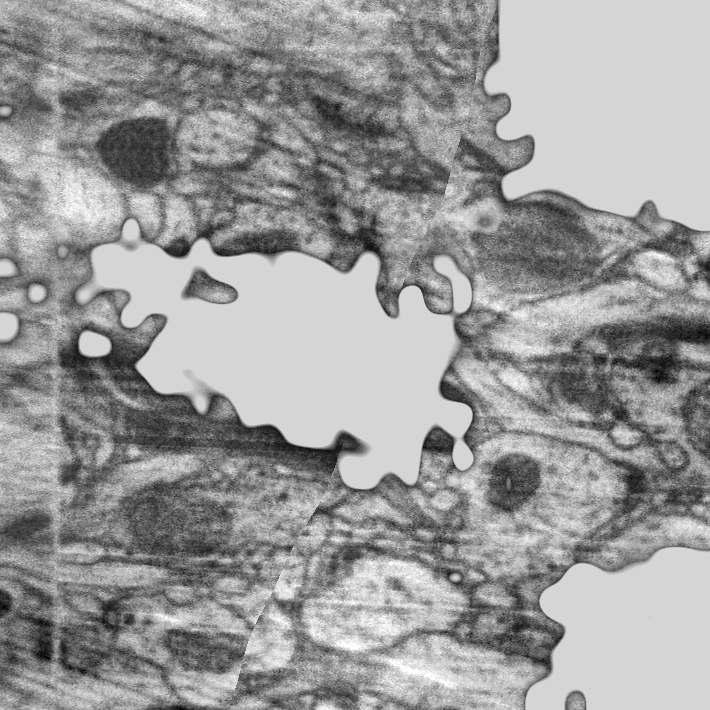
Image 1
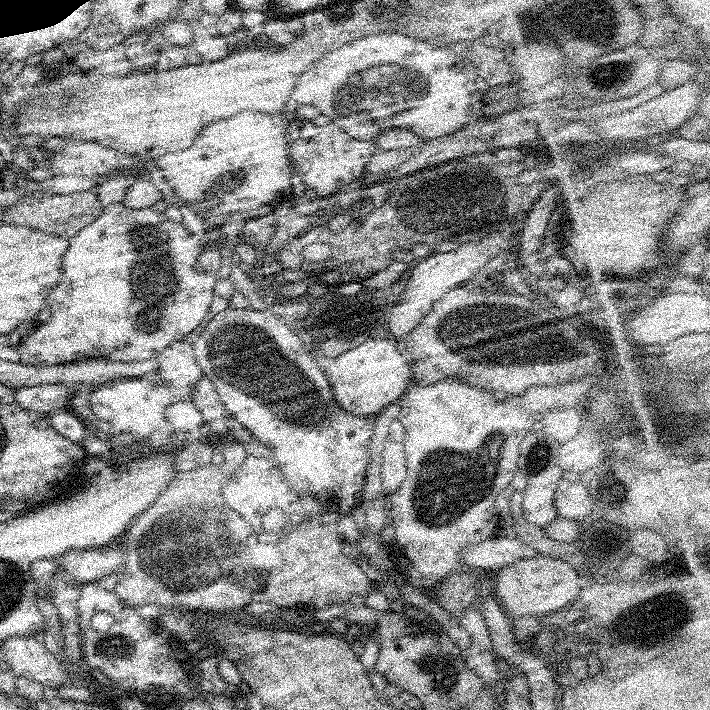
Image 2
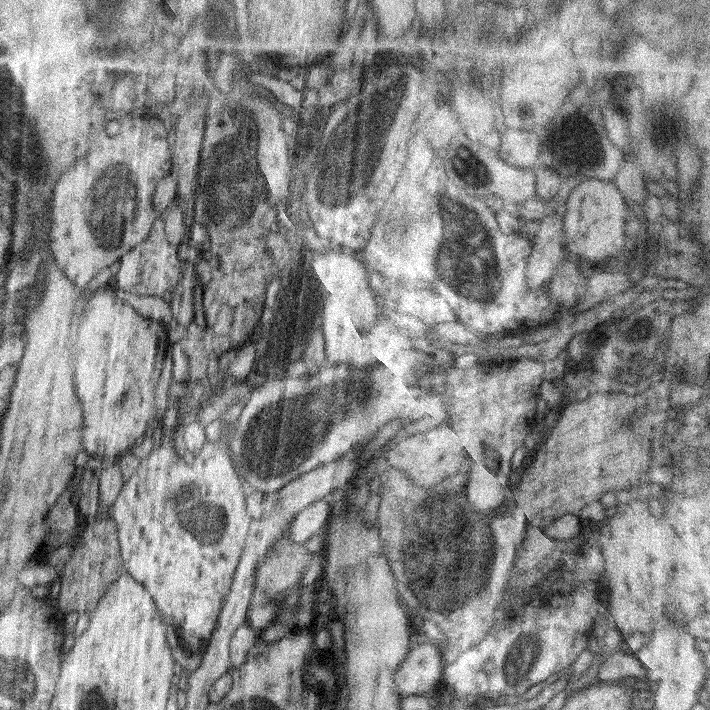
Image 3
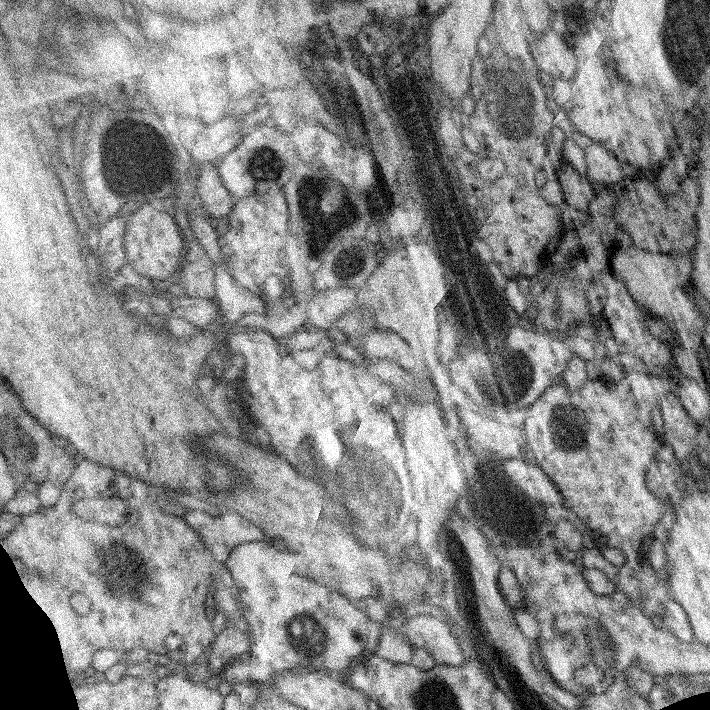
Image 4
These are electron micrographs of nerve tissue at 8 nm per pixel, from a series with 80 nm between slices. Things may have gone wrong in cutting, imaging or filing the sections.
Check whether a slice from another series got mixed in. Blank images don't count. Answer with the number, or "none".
none

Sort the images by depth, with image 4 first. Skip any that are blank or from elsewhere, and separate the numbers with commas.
4, 1, 3, 2

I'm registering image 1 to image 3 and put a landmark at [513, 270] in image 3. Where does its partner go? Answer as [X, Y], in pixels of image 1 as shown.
[267, 212]

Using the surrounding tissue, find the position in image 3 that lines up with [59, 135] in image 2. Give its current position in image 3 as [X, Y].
[29, 534]

